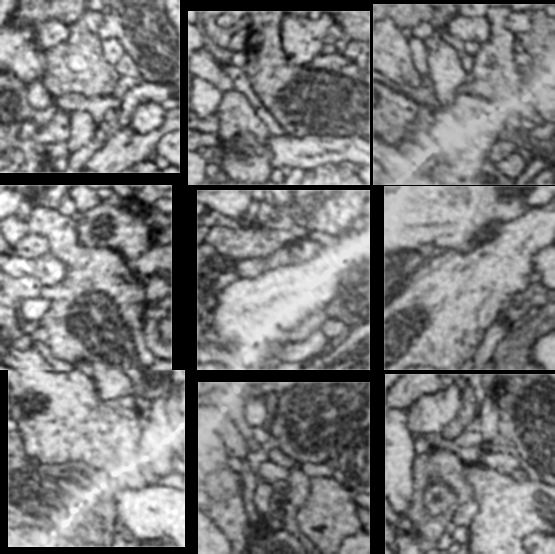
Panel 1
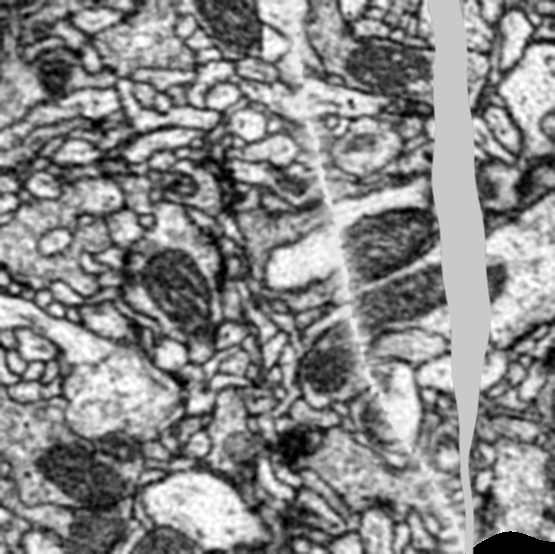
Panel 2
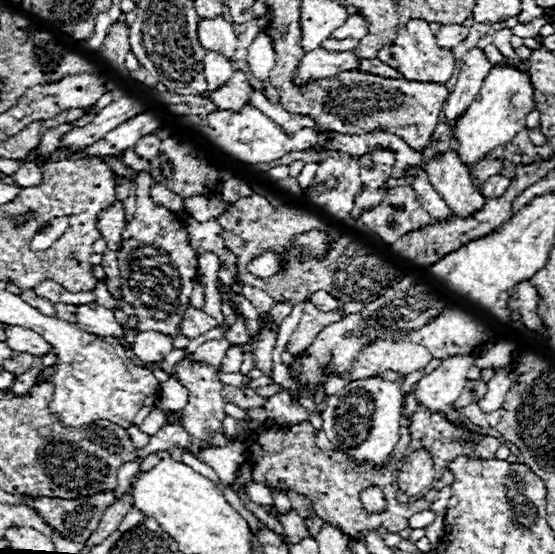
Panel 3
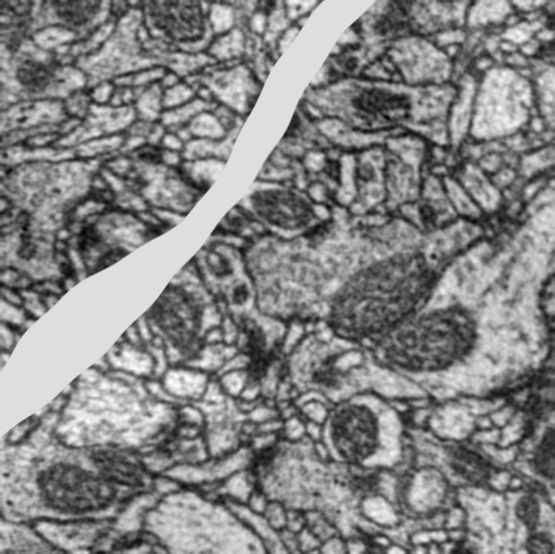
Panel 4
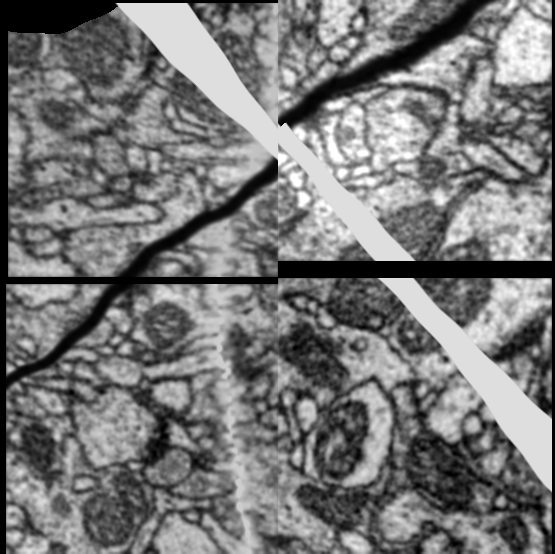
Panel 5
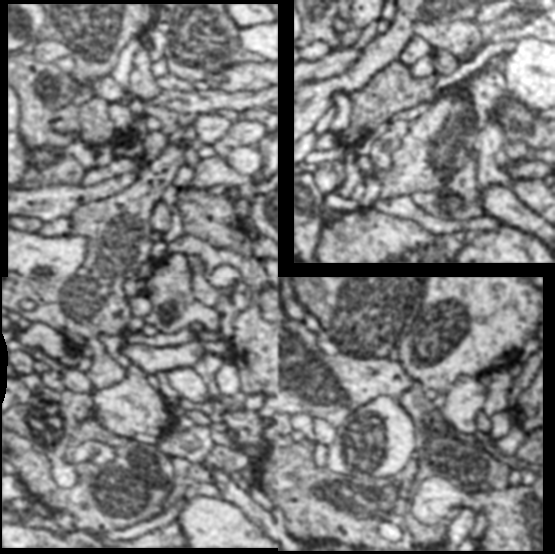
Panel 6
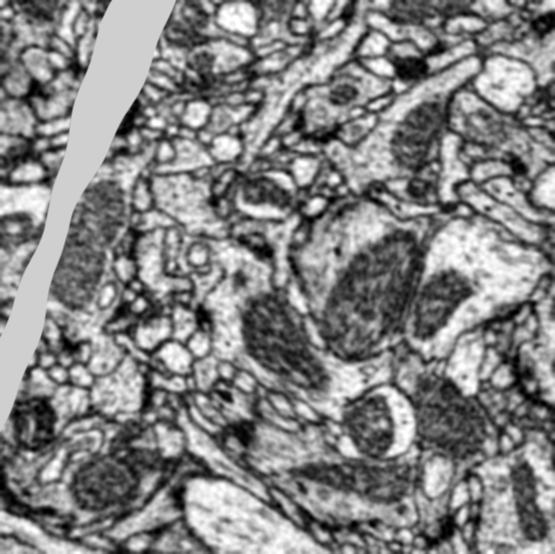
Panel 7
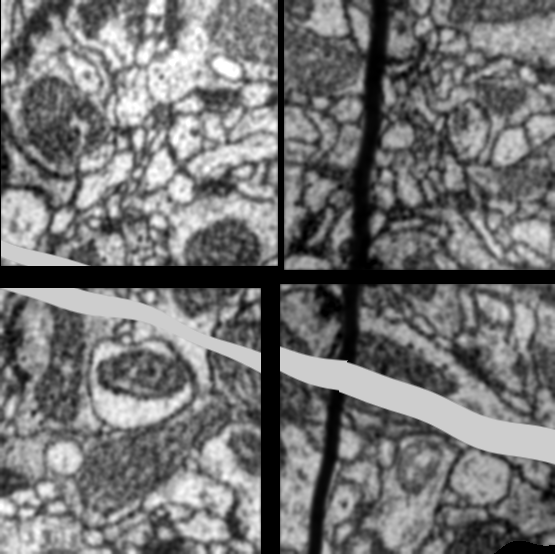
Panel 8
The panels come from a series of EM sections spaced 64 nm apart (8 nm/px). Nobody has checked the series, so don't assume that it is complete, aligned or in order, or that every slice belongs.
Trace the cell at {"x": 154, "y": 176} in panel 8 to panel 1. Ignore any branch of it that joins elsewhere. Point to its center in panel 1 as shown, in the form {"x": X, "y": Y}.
{"x": 113, "y": 384}

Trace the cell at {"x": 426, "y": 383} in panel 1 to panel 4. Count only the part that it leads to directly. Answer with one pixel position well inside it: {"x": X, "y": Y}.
{"x": 306, "y": 364}

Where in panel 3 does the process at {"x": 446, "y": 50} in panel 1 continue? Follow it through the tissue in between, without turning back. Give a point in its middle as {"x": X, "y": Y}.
{"x": 474, "y": 66}

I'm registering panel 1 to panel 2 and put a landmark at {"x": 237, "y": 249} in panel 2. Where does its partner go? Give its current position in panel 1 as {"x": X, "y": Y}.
{"x": 165, "y": 286}

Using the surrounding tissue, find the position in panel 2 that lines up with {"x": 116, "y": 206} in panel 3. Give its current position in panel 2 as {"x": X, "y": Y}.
{"x": 135, "y": 218}

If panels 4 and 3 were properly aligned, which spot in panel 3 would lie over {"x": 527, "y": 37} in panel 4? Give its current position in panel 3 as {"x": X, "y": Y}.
{"x": 536, "y": 33}

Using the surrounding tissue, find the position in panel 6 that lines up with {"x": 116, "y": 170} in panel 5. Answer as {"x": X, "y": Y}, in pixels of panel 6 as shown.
{"x": 102, "y": 142}

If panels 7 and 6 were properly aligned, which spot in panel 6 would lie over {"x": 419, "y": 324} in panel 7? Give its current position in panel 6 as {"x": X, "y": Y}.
{"x": 422, "y": 346}

